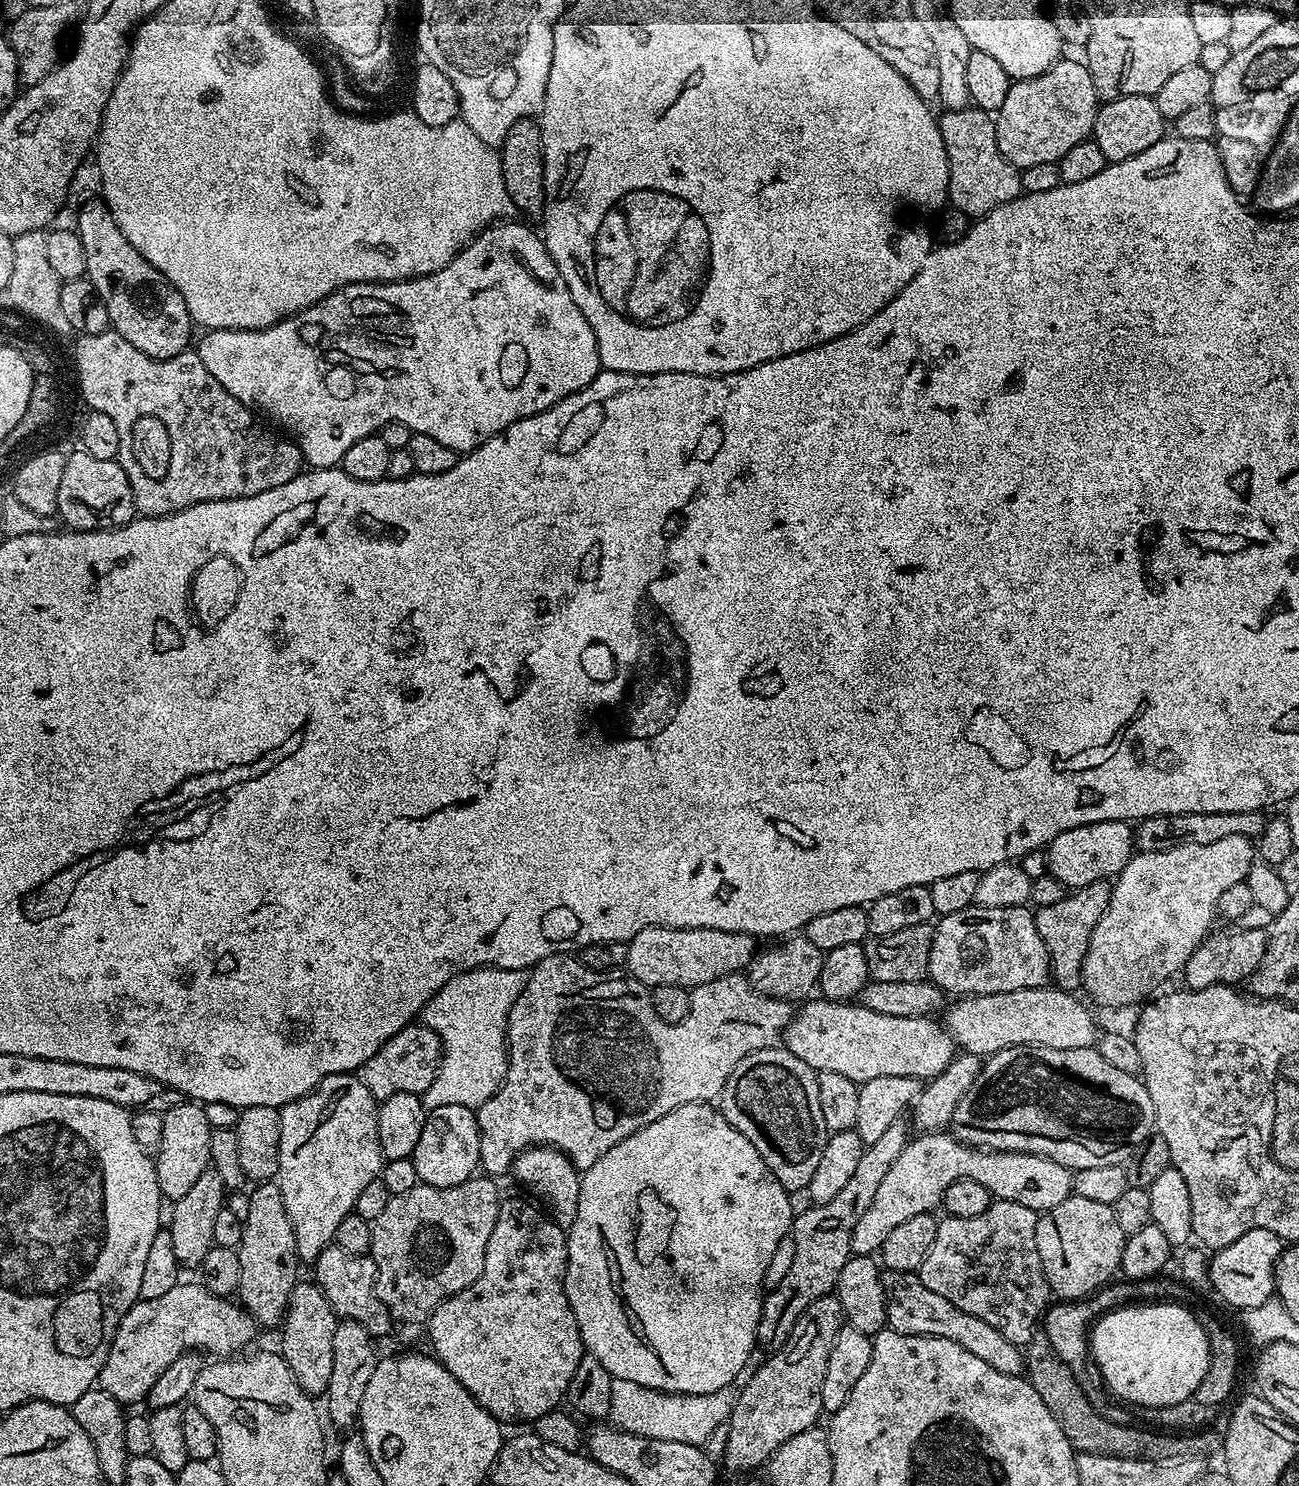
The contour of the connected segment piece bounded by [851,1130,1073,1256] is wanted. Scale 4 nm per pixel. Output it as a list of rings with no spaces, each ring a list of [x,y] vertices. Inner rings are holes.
[[[925,1131],[917,1140],[916,1137],[909,1139],[902,1154],[898,1154],[897,1160],[890,1165],[886,1179],[878,1185],[866,1214],[862,1214],[854,1226],[851,1251],[857,1256],[879,1253],[882,1242],[886,1242],[887,1236],[897,1226],[902,1226],[902,1222],[914,1218],[914,1214],[935,1213],[941,1207],[950,1182],[965,1178],[977,1180],[992,1191],[995,1199],[1018,1202],[1018,1206],[1043,1214],[1073,1195],[1072,1174],[1073,1169],[1045,1156],[972,1148],[947,1131]]]

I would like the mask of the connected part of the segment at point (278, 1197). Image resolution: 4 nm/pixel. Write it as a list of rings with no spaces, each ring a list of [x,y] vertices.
[[[260,1182],[253,1188],[256,1189],[248,1192],[250,1210],[243,1221],[242,1242],[238,1249],[242,1262],[238,1300],[261,1329],[275,1329],[288,1311],[290,1294],[298,1283],[296,1271],[302,1267],[302,1261],[296,1253],[294,1226],[286,1214],[279,1183]]]

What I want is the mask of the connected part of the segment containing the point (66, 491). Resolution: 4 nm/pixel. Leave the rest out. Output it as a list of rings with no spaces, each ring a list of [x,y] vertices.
[[[69,451],[66,470],[62,470],[62,483],[58,486],[59,519],[69,529],[78,532],[97,532],[103,528],[121,528],[137,519],[138,513],[130,478],[122,470],[119,459],[94,458],[85,451]]]

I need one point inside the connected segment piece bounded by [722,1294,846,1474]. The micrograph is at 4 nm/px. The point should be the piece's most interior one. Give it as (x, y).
(784, 1397)

